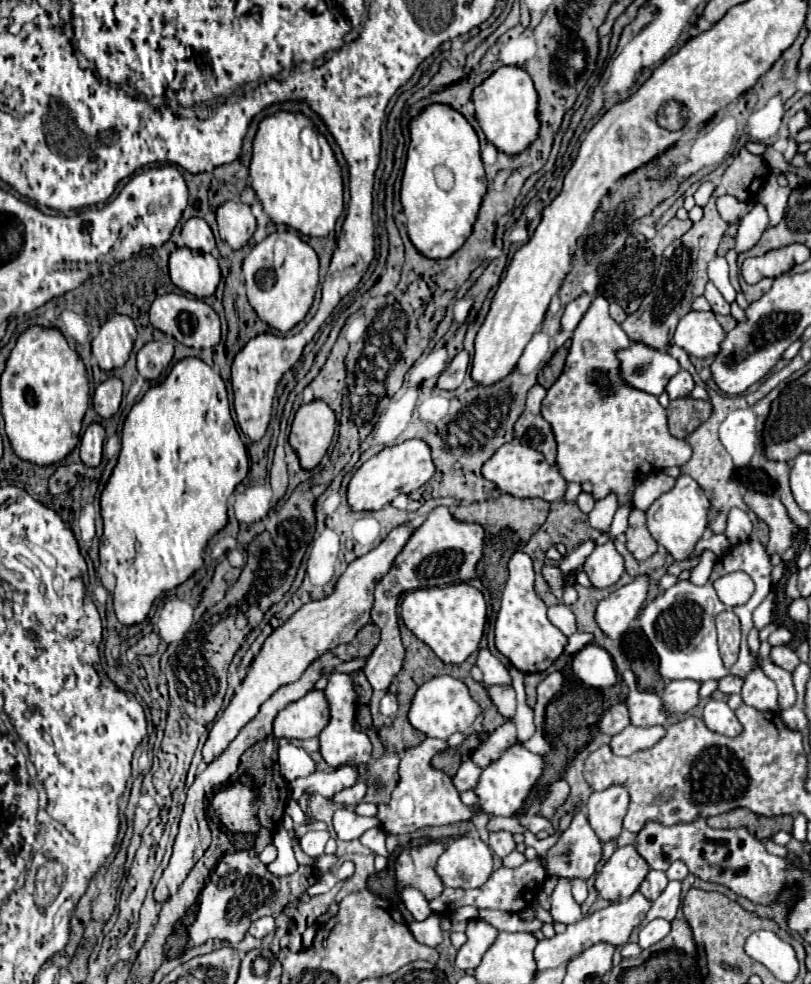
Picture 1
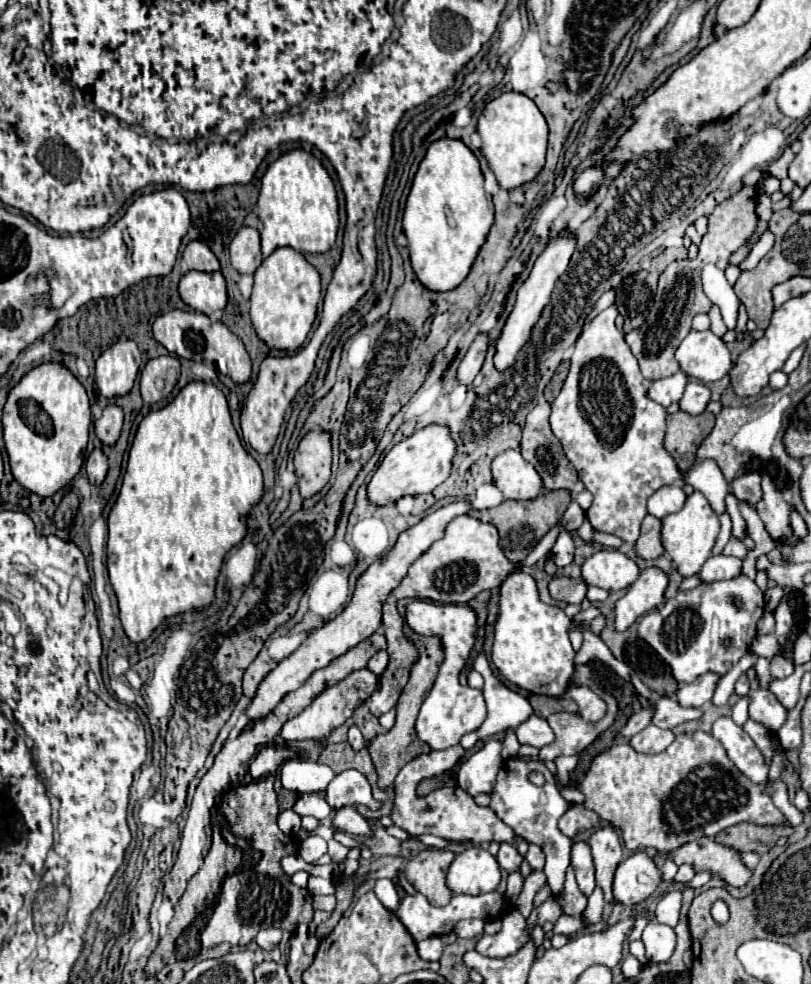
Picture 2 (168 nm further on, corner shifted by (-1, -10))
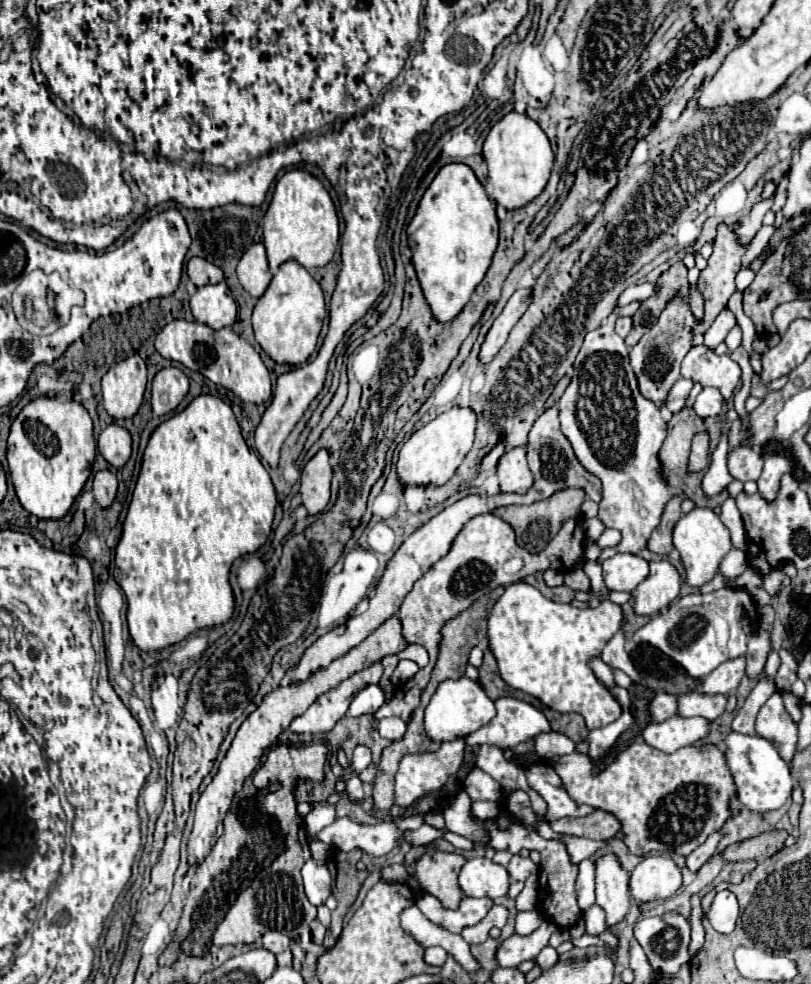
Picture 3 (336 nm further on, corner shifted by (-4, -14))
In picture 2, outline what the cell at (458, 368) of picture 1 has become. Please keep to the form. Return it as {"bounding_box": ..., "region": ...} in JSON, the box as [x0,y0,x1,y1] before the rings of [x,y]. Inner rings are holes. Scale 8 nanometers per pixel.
{"bounding_box":[457,335,487,385],"region":[[[477,335],[475,341],[471,343],[467,355],[463,357],[459,369],[457,369],[457,379],[463,385],[471,385],[475,375],[479,373],[483,359],[485,359],[485,351],[487,351],[487,335]]]}

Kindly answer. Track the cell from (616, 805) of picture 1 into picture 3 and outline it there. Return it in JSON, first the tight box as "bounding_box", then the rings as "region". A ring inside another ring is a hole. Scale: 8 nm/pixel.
{"bounding_box":[596,855,630,925],"region":[[[616,855],[596,861],[596,905],[606,911],[606,925],[620,923],[630,911],[630,875],[620,867]]]}

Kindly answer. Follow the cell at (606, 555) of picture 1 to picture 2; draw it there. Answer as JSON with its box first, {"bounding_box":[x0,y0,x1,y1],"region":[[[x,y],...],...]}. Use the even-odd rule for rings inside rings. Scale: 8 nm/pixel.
{"bounding_box":[581,549,639,591],"region":[[[603,549],[585,559],[581,577],[587,585],[595,585],[605,591],[621,591],[639,577],[639,567],[621,551]]]}

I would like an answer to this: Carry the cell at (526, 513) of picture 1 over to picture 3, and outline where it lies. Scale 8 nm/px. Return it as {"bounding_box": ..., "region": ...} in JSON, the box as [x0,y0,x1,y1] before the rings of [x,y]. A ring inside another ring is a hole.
{"bounding_box":[494,489,586,553],"region":[[[564,489],[564,491],[558,491],[556,495],[544,499],[544,501],[536,501],[532,505],[498,507],[494,511],[494,515],[498,515],[500,519],[508,521],[514,527],[518,543],[522,547],[528,547],[528,551],[532,551],[532,553],[540,553],[550,543],[550,531],[552,531],[552,537],[554,537],[560,531],[564,519],[568,521],[568,519],[580,515],[580,505],[584,503],[584,499],[586,499],[586,495],[584,495],[582,489]]]}

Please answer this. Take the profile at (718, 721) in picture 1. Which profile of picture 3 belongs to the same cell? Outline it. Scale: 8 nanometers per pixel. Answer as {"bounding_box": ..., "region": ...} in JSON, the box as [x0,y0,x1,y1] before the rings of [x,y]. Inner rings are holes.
{"bounding_box":[724,733,794,813],"region":[[[730,733],[724,743],[726,743],[726,763],[734,777],[740,803],[754,813],[768,813],[780,809],[790,799],[794,781],[788,763],[778,755],[774,745],[768,739],[740,733]]]}

